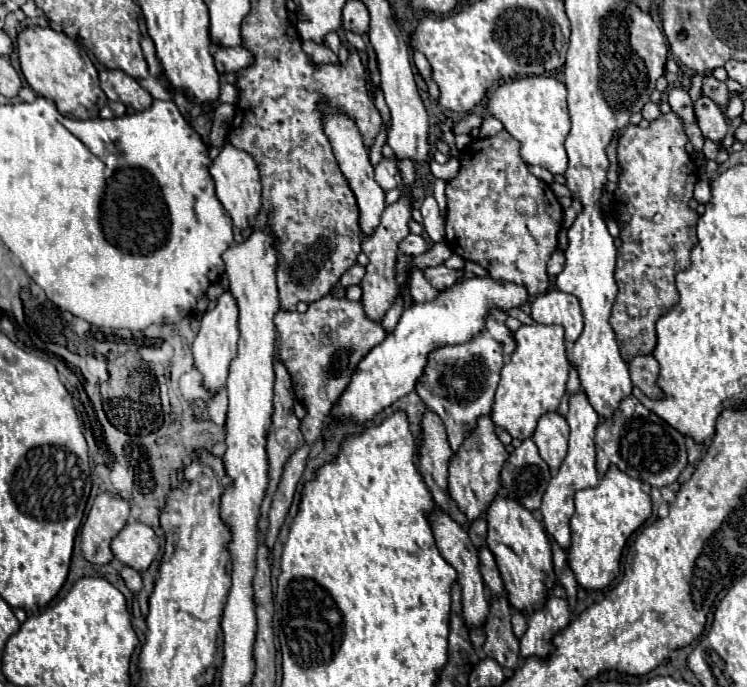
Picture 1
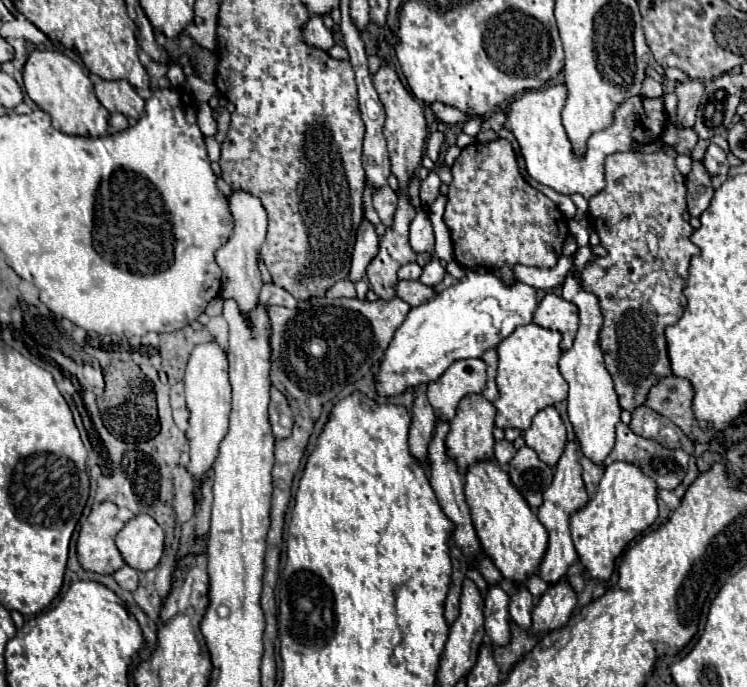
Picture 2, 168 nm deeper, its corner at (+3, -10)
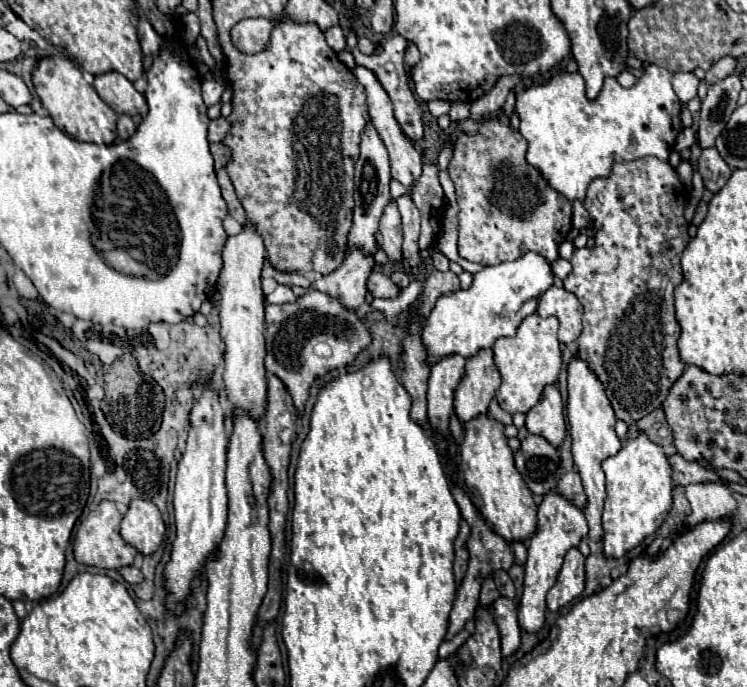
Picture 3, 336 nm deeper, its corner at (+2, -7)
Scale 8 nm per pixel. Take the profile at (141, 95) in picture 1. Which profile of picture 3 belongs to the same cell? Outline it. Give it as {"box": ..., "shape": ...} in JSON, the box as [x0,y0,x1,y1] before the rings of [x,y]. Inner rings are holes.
{"box":[93,71,147,115],"shape":[[[117,71],[105,73],[105,75],[97,75],[93,81],[95,91],[99,93],[99,97],[117,113],[125,113],[125,115],[147,115],[147,101],[141,93],[135,91],[133,83],[123,77]]]}

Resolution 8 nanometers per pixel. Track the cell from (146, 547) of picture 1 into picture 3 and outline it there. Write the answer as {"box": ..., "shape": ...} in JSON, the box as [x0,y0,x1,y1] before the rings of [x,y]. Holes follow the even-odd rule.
{"box":[121,499,165,555],"shape":[[[133,499],[121,521],[121,537],[141,555],[153,555],[165,535],[165,523],[159,509],[145,499]]]}

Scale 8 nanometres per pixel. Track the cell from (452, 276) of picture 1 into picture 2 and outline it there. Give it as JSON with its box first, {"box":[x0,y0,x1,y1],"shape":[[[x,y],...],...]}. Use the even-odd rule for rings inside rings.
{"box":[394,280,436,308],"shape":[[[402,280],[402,282],[398,282],[398,284],[394,286],[394,292],[396,292],[396,296],[398,296],[400,300],[404,300],[406,304],[410,304],[412,308],[414,308],[414,306],[420,306],[422,302],[430,300],[432,296],[436,296],[430,286],[424,286],[424,284],[420,284],[418,280],[408,280],[408,282]]]}

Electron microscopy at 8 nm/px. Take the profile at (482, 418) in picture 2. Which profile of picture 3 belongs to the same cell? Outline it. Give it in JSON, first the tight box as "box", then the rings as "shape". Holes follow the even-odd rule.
{"box":[455,349,499,425],"shape":[[[483,349],[467,359],[465,375],[455,391],[455,413],[461,425],[487,413],[495,391],[499,389],[499,371],[493,363],[493,351]]]}

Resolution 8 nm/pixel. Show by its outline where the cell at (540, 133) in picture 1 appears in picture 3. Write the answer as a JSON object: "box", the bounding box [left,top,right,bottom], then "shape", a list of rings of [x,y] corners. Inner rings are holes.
{"box":[515,65,683,201],"shape":[[[645,65],[641,79],[629,89],[621,87],[617,79],[607,77],[595,101],[585,97],[585,83],[579,73],[559,73],[543,87],[529,87],[519,91],[515,111],[521,119],[519,131],[529,143],[527,163],[539,169],[543,177],[547,177],[551,189],[563,193],[569,201],[583,201],[587,185],[597,177],[607,177],[611,173],[611,165],[617,161],[633,161],[647,155],[667,159],[675,145],[675,137],[683,129],[679,119],[681,101],[671,87],[671,73],[657,65]]]}

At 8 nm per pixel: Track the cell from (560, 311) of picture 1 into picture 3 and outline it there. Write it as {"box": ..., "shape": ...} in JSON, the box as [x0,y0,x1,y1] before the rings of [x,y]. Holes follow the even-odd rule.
{"box":[537,287,583,345],"shape":[[[549,287],[541,299],[539,299],[539,307],[537,313],[541,317],[557,317],[561,327],[559,327],[559,341],[563,345],[569,345],[573,341],[577,341],[579,333],[581,333],[581,317],[583,317],[583,307],[577,301],[577,297],[573,293],[569,293],[563,287]]]}

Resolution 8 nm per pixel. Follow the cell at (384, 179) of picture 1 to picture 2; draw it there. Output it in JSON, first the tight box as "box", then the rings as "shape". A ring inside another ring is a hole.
{"box":[372,186,398,228],"shape":[[[390,186],[382,188],[382,192],[374,192],[372,196],[372,202],[374,202],[374,208],[380,216],[380,222],[390,228],[392,220],[394,220],[394,212],[396,212],[396,206],[398,206],[398,196],[390,190]]]}

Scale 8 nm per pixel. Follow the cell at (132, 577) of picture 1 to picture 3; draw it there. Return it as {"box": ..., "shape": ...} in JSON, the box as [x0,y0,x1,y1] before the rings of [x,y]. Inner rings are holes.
{"box":[119,567,143,585],"shape":[[[123,567],[123,569],[119,569],[119,573],[121,573],[121,577],[129,583],[129,585],[137,585],[137,583],[141,583],[143,581],[143,573],[139,571],[139,569],[135,569],[135,567]]]}

